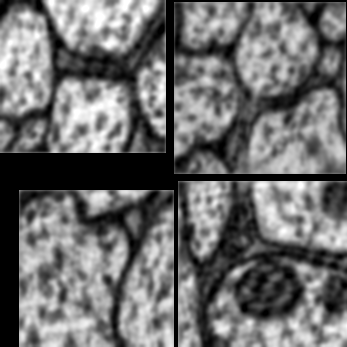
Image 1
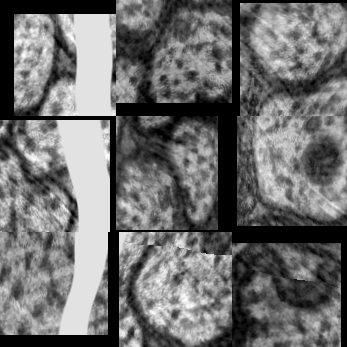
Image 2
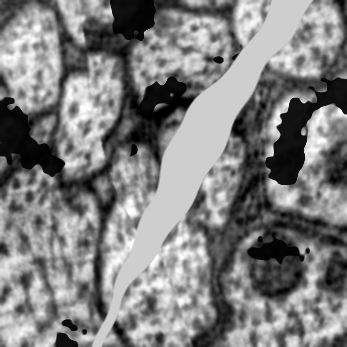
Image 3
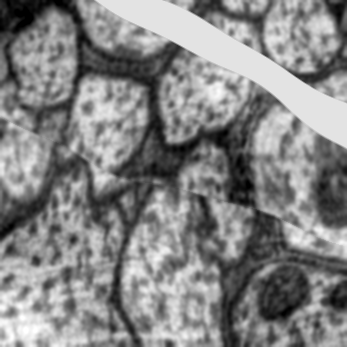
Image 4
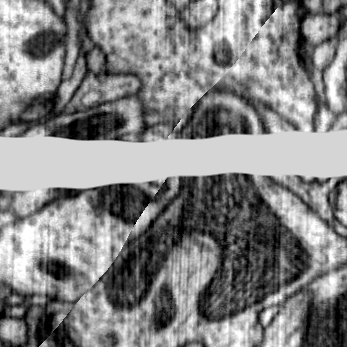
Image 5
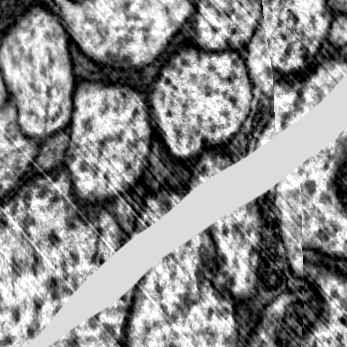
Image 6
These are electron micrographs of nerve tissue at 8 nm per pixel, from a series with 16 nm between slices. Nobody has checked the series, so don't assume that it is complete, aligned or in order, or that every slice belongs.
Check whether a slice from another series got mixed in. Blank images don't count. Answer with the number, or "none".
5

